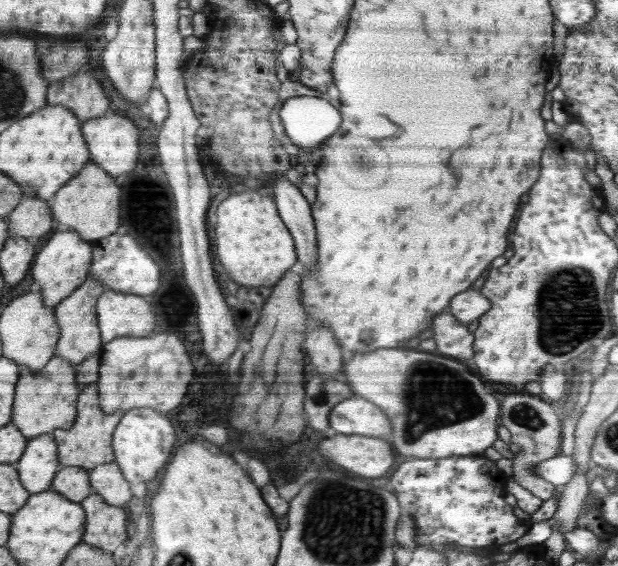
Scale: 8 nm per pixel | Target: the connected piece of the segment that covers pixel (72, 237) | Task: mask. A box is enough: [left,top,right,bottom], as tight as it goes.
[33,228,93,308]

